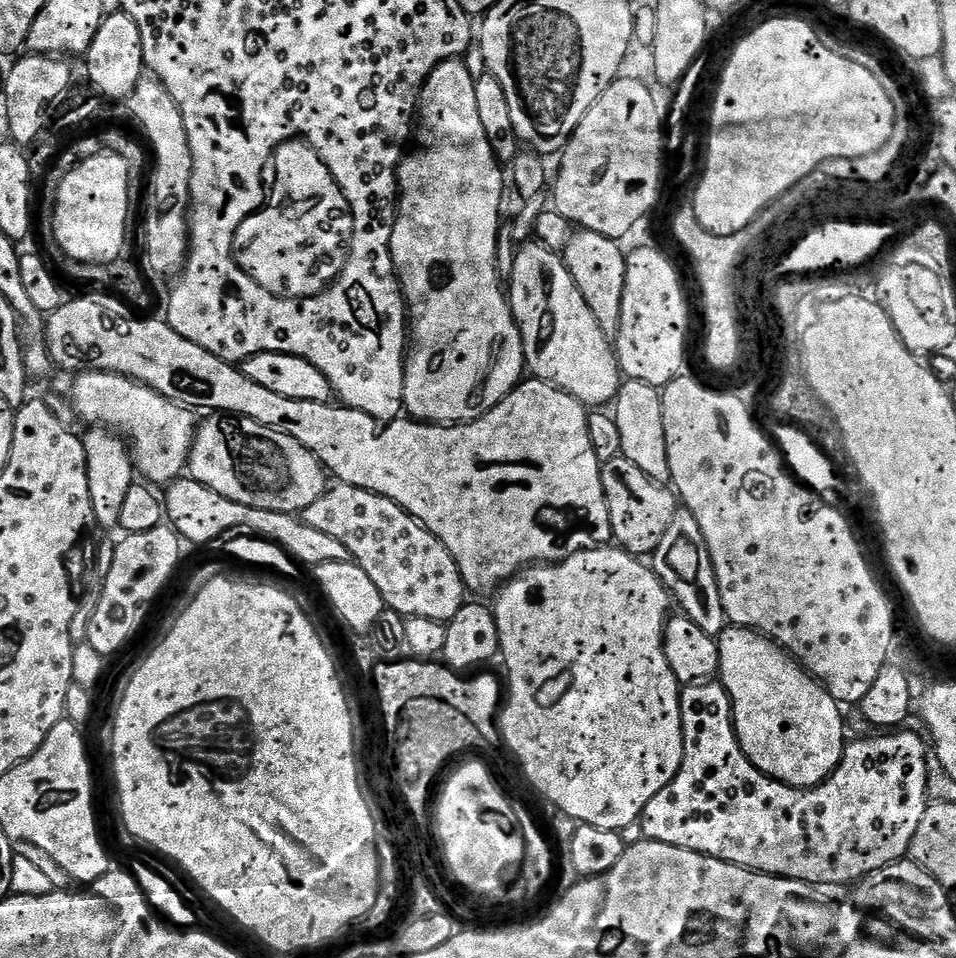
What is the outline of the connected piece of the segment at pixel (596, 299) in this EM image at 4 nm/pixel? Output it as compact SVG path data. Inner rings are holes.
M583 230L573 231L567 244L563 245L562 255L578 290L582 290L582 298L586 298L586 306L598 318L598 326L609 338L615 337L622 322L622 296L626 290L625 249L620 249L617 241L597 232Z

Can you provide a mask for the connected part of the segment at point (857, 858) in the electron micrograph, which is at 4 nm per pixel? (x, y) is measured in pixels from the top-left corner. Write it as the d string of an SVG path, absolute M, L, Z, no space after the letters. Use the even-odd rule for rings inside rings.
M701 682L681 687L680 705L682 706L682 742L684 743L682 766L678 766L678 774L674 774L674 778L666 786L666 790L654 794L654 798L650 798L650 802L646 802L646 810L638 821L638 828L644 831L641 832L643 839L662 842L666 846L678 846L682 850L700 852L703 856L718 858L727 864L737 864L743 868L749 868L751 872L765 872L768 876L800 880L809 886L815 886L815 884L848 884L847 886L852 886L863 876L874 874L874 870L882 870L882 866L890 866L894 862L905 859L911 853L912 839L914 834L918 834L918 826L922 823L922 814L926 814L930 803L926 786L930 748L923 735L920 737L916 732L892 730L887 734L872 734L876 736L868 736L865 740L856 740L853 744L852 741L845 743L844 757L840 760L840 765L829 774L828 779L822 781L816 788L792 788L788 784L771 780L746 758L736 737L736 727L732 717L732 699L723 684Z

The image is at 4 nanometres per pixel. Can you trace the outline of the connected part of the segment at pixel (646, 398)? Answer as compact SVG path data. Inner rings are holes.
M625 379L620 386L620 393L614 401L614 415L618 434L622 434L622 454L642 470L650 474L654 482L667 485L672 479L670 458L666 454L666 426L662 418L661 389L650 386L650 382L638 382Z

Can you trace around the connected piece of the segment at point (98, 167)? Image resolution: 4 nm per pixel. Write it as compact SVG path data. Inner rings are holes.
M103 152L94 158L86 158L86 162L82 162L78 166L74 166L74 170L70 170L70 174L66 174L59 181L60 189L56 192L56 213L52 216L52 232L56 235L56 244L60 247L59 251L63 255L69 256L71 260L78 262L86 262L87 264L107 264L121 259L124 248L124 235L128 232L128 184L130 185L130 177L128 174L128 164L123 158L116 155L115 152Z

